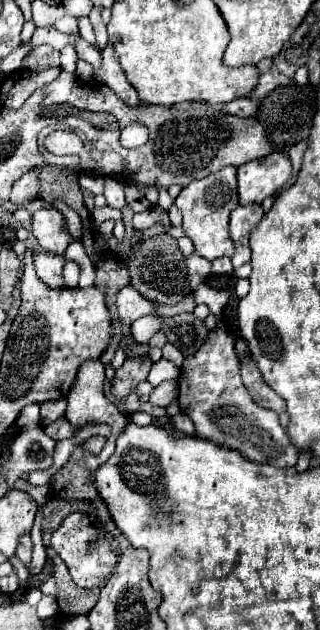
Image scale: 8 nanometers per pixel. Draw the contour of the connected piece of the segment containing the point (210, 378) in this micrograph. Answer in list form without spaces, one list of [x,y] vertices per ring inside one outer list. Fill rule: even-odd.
[[[212,330],[200,350],[184,360],[180,370],[180,410],[194,422],[196,434],[200,438],[230,450],[240,450],[248,460],[256,464],[272,464],[276,468],[290,468],[296,464],[300,452],[292,448],[286,430],[278,422],[278,414],[260,408],[244,388],[240,378],[240,364],[234,352],[234,338],[226,330]],[[262,432],[270,436],[270,452],[262,446],[258,448],[258,442],[254,440]]]

